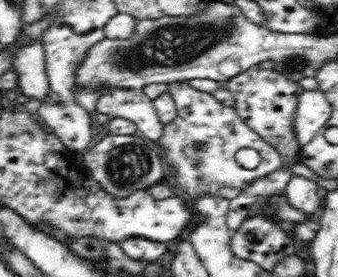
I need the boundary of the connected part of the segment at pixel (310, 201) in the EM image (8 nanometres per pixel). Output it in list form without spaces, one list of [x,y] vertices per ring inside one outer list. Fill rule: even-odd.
[[[292,176],[283,193],[291,207],[301,211],[307,219],[310,219],[310,223],[312,215],[320,211],[322,205],[322,199],[318,196],[318,187],[317,183],[305,177]]]

